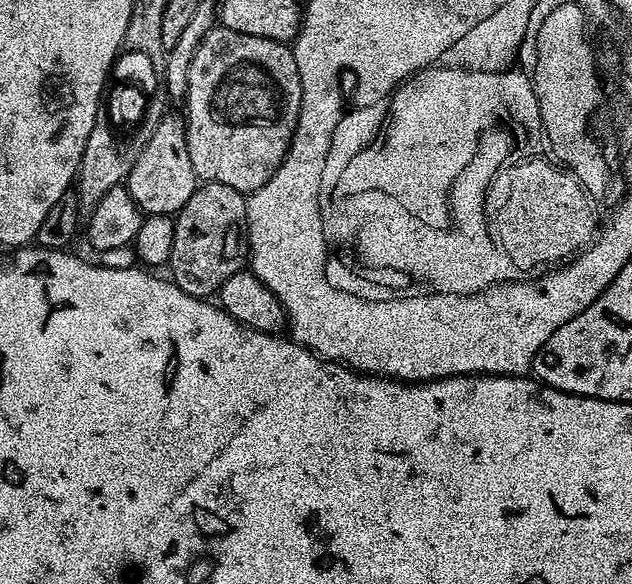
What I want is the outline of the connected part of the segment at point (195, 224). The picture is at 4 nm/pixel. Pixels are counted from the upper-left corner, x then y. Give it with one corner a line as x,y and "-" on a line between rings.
204,182
197,187
194,194
190,194
190,202
186,202
186,206
182,206
180,211
174,216
174,246
172,253
168,259
166,268
170,270
170,279
173,284
177,284
182,290
186,290
186,294
191,296
199,296
201,298
211,297
213,294
219,293
222,282
226,282
226,278
230,278
230,274
241,271
246,264
246,221
248,218
248,202
245,193
234,190
225,184
215,182

